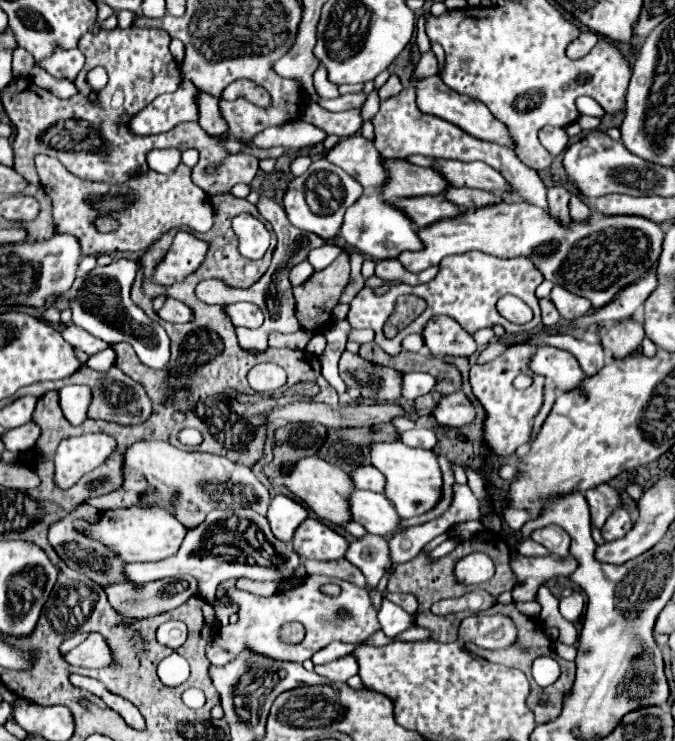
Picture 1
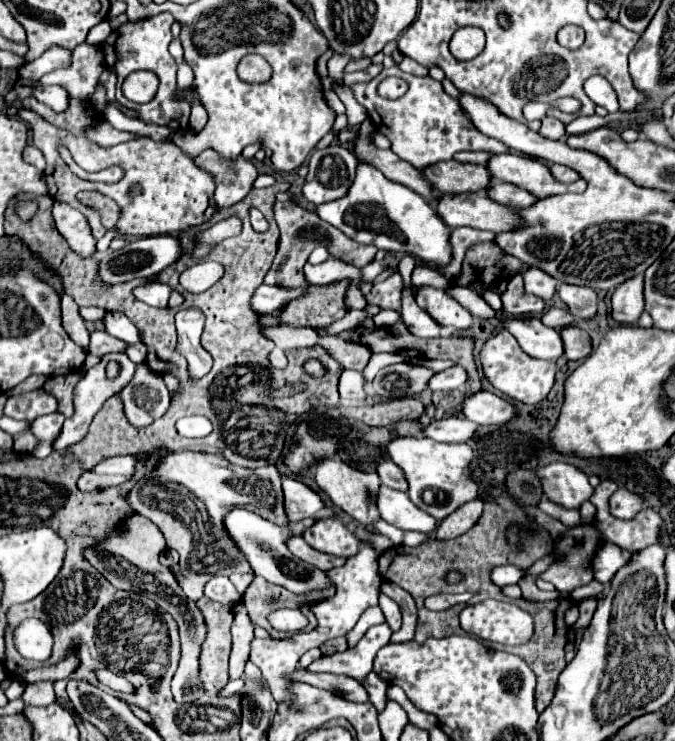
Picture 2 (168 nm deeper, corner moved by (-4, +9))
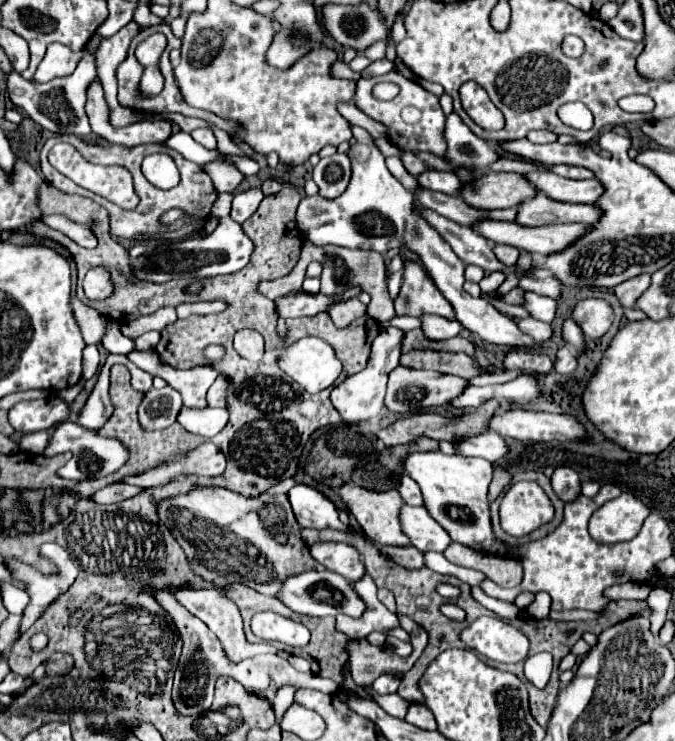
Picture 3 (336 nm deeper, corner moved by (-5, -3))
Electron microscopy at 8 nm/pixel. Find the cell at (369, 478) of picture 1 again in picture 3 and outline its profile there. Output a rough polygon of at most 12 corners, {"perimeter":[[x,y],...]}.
{"perimeter":[[409,476],[401,478],[397,492],[409,506],[423,504],[421,490]]}

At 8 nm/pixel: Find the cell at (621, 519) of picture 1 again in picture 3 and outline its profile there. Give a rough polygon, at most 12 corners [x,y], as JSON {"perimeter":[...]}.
{"perimeter":[[621,494],[593,512],[589,534],[625,542],[641,530],[649,508]]}

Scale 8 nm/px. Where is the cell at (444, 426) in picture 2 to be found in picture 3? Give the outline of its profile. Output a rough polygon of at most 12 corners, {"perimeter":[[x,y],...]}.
{"perimeter":[[493,432],[455,440],[459,454],[495,462],[505,440]]}

